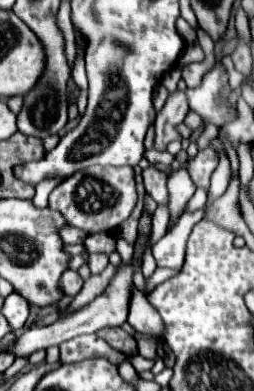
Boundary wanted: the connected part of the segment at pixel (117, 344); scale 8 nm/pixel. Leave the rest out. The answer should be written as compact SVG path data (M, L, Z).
M120 327L118 329L100 329L98 333L96 333L98 337L102 337L108 345L112 345L114 349L118 349L118 351L122 351L122 353L132 353L132 349L136 349L134 347L134 339L130 339L128 337L128 333L124 333Z

